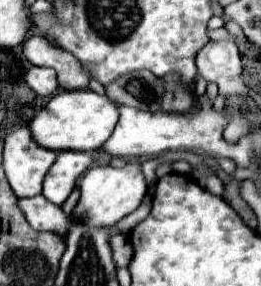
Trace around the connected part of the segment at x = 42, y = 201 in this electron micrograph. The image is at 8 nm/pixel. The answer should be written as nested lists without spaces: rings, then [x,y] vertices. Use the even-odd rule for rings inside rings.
[[[42,194],[32,198],[20,198],[18,206],[34,230],[54,232],[64,238],[68,234],[68,228],[72,226],[72,220],[62,212],[62,208],[48,202]]]

